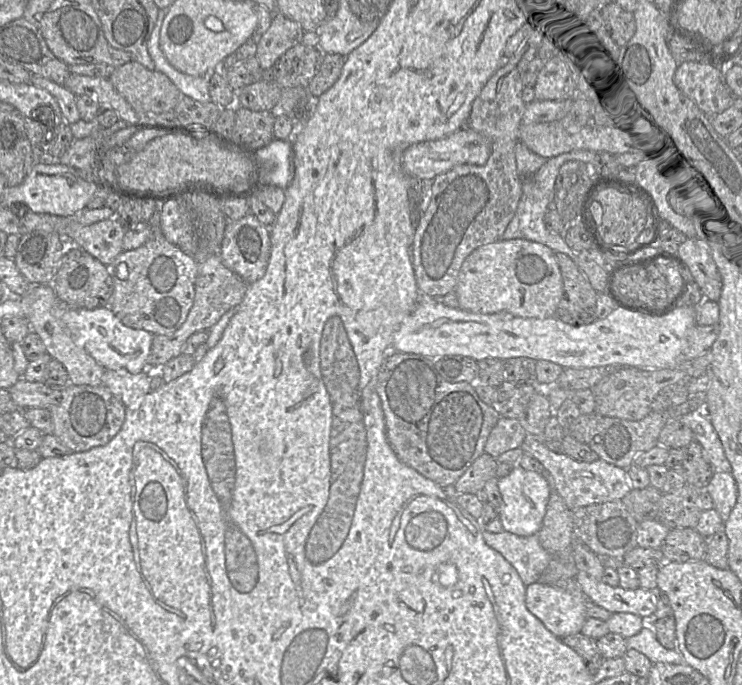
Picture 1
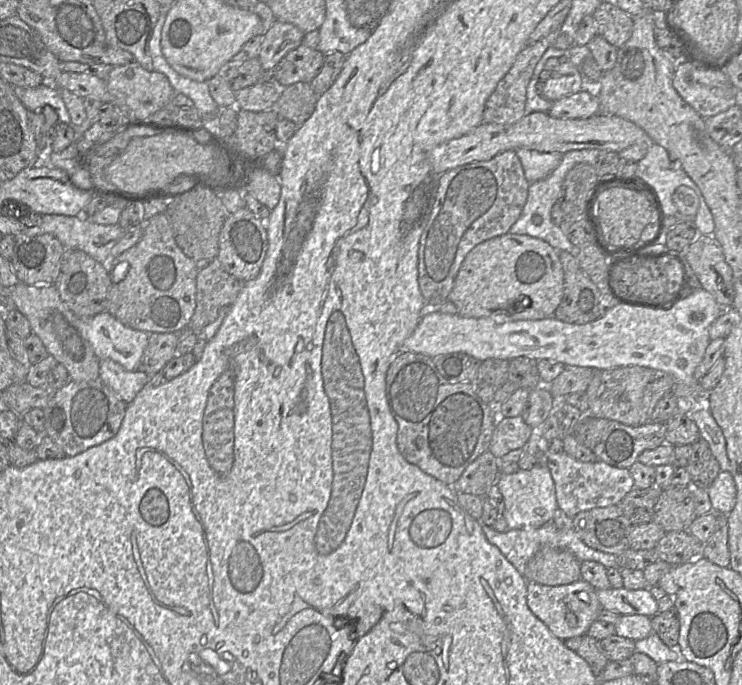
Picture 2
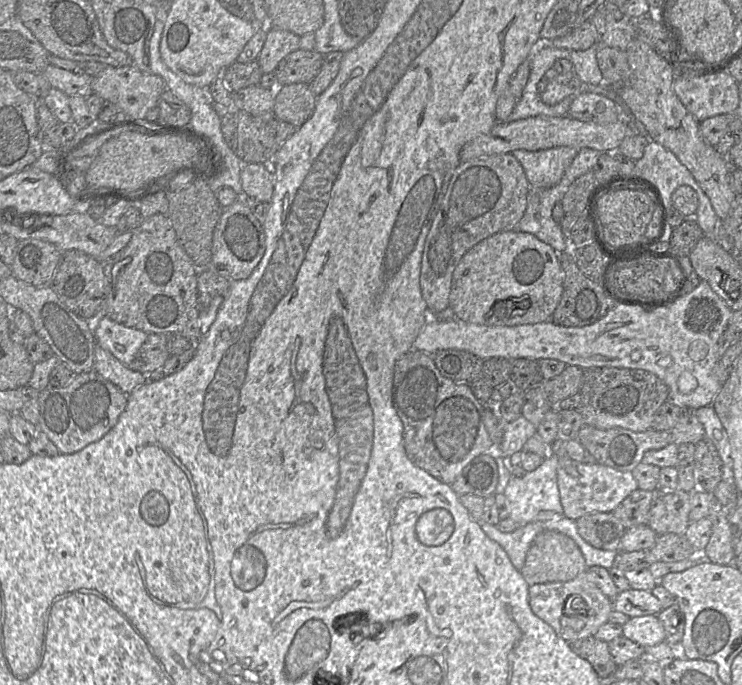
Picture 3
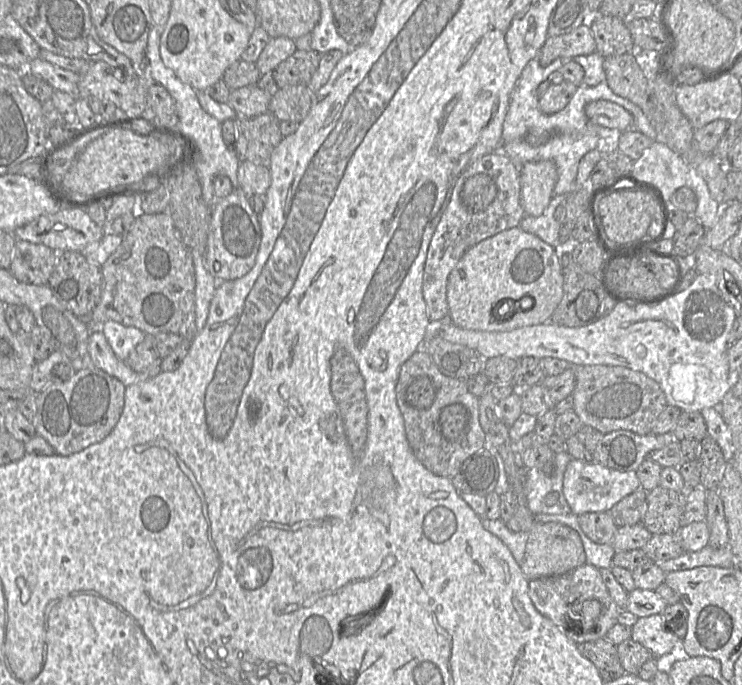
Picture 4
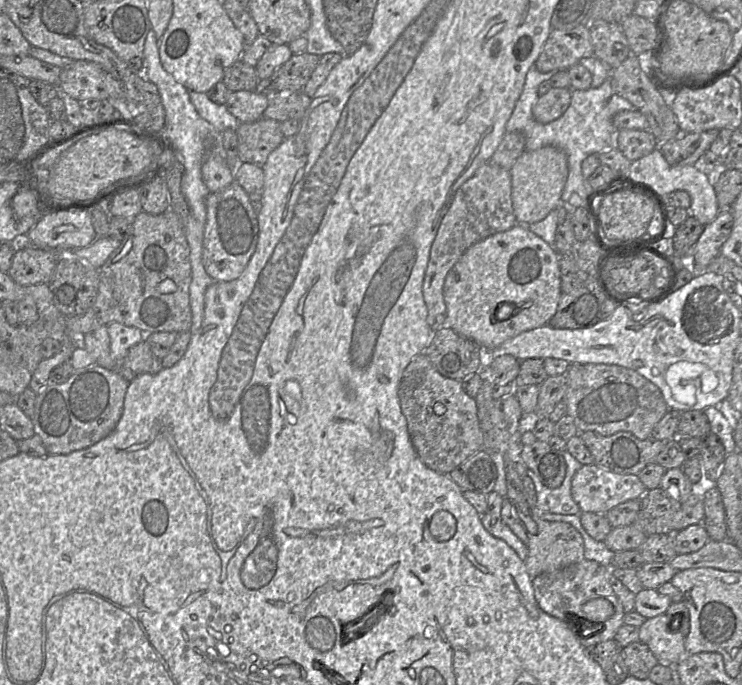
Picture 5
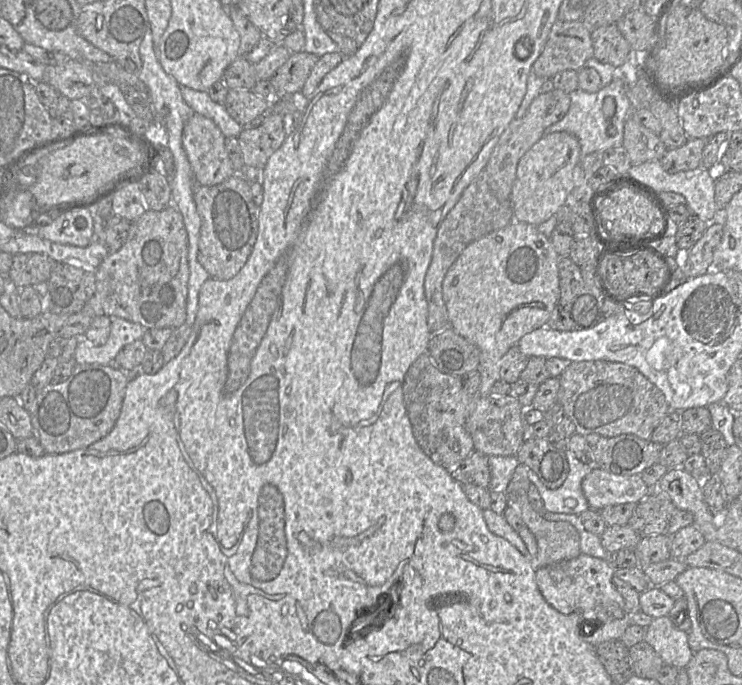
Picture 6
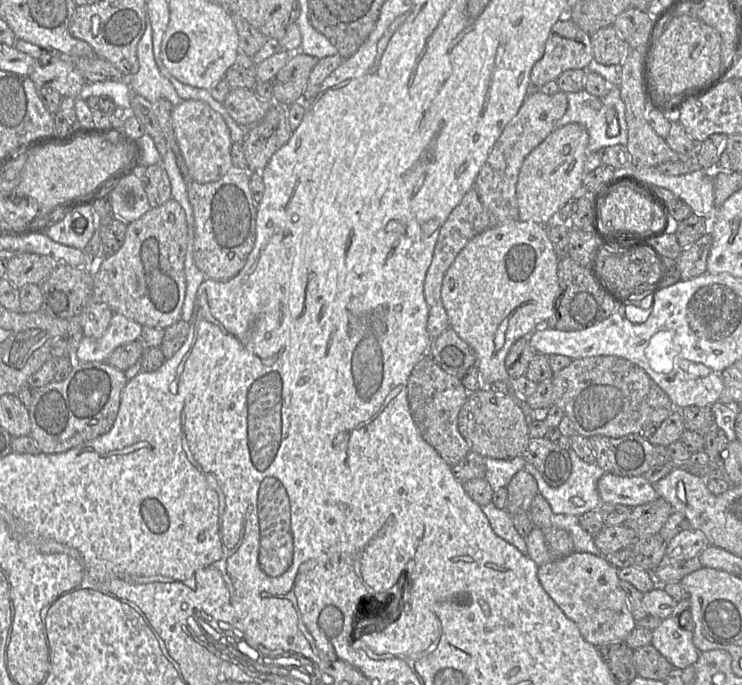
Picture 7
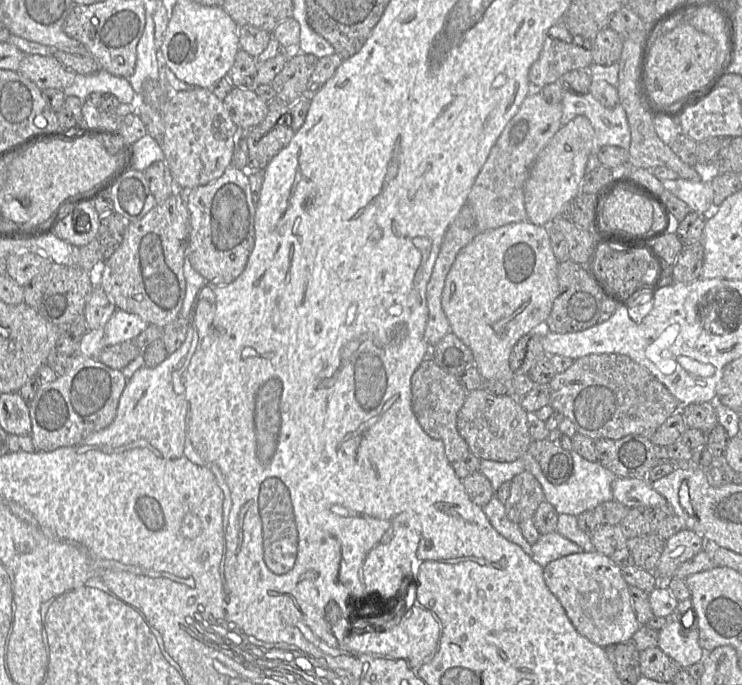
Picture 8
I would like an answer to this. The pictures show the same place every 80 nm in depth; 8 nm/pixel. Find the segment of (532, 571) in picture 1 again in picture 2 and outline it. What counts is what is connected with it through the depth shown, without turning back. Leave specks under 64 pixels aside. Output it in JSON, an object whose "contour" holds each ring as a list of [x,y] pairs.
{"contour":[[[551,520],[535,529],[516,529],[507,532],[497,532],[489,526],[482,525],[482,530],[487,540],[501,551],[521,575],[524,575],[527,564],[542,547],[568,550],[580,562],[594,561],[606,568],[617,567],[617,556],[587,546],[574,531],[571,521],[565,523],[565,526],[556,526],[553,520]]]}

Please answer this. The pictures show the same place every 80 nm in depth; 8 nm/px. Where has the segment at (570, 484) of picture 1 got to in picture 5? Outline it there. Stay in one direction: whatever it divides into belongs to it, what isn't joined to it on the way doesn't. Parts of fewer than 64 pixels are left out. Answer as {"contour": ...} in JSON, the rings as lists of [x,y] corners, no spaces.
{"contour":[[[582,465],[571,483],[573,500],[582,512],[606,514],[629,500],[640,500],[647,492],[638,475],[621,475],[597,465]]]}

